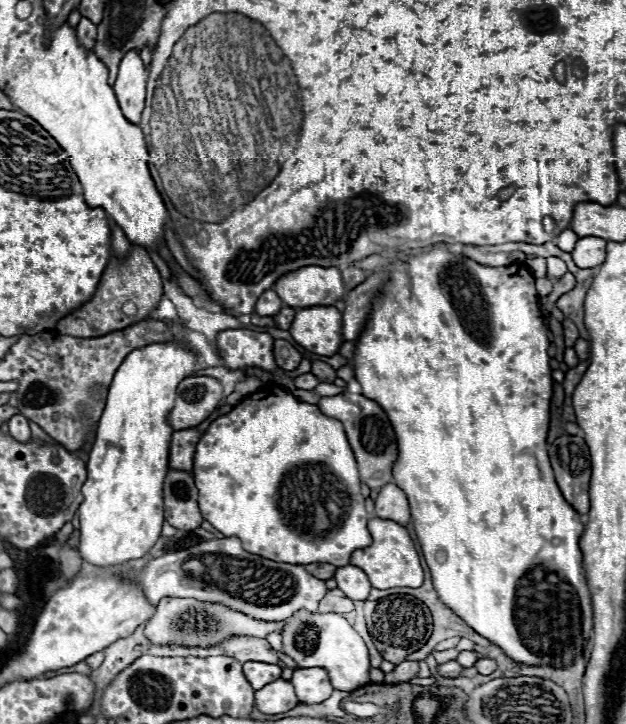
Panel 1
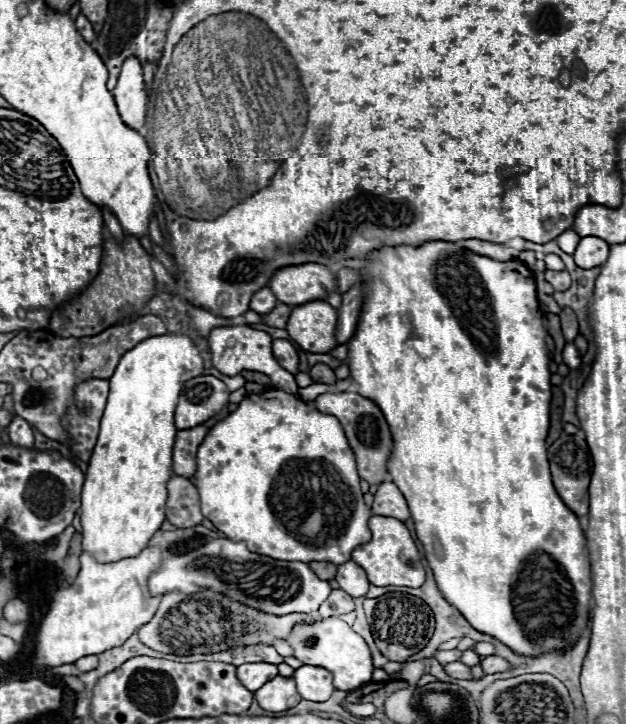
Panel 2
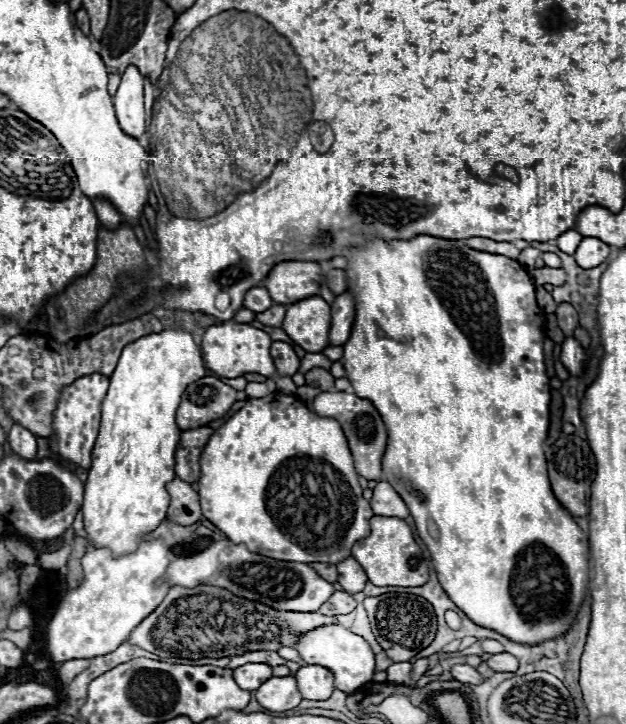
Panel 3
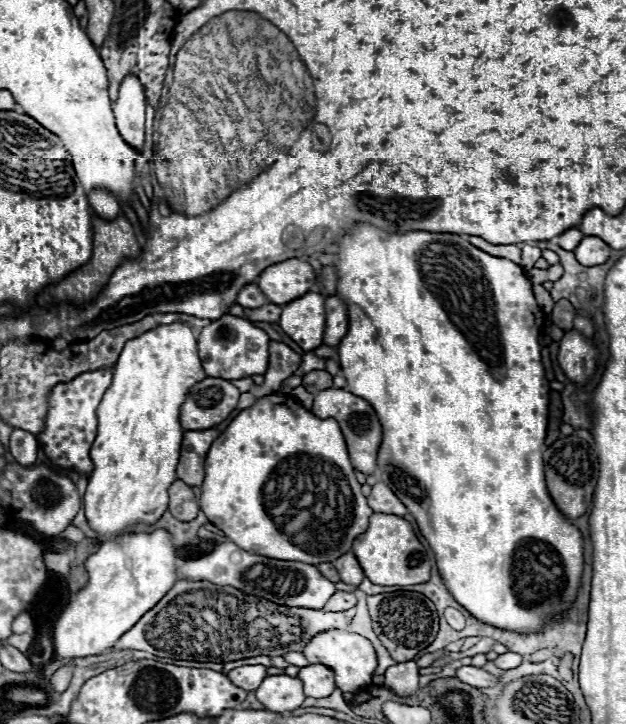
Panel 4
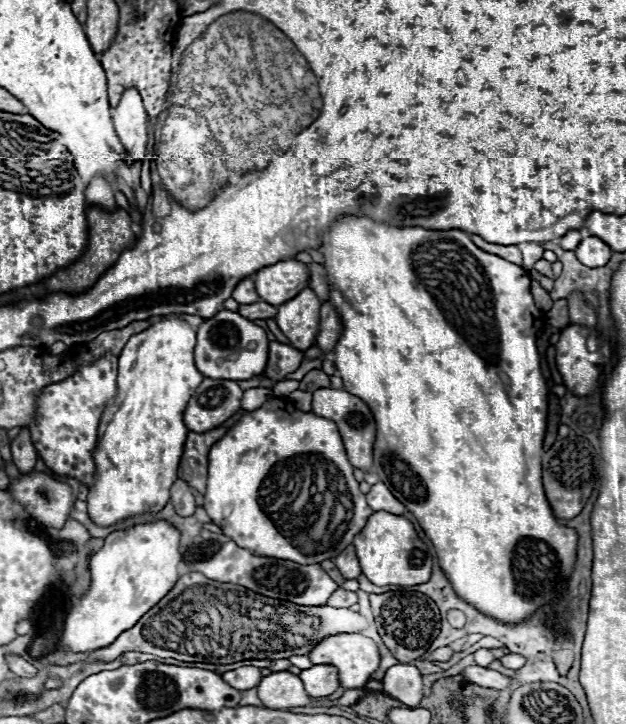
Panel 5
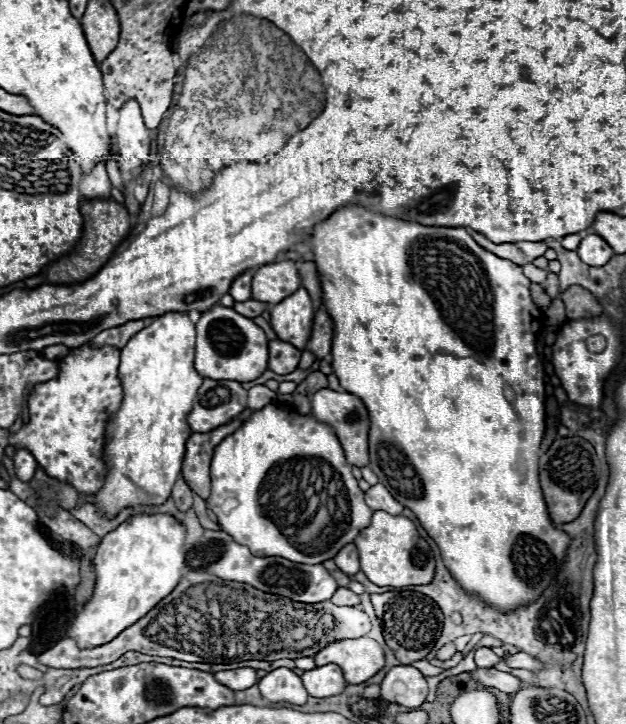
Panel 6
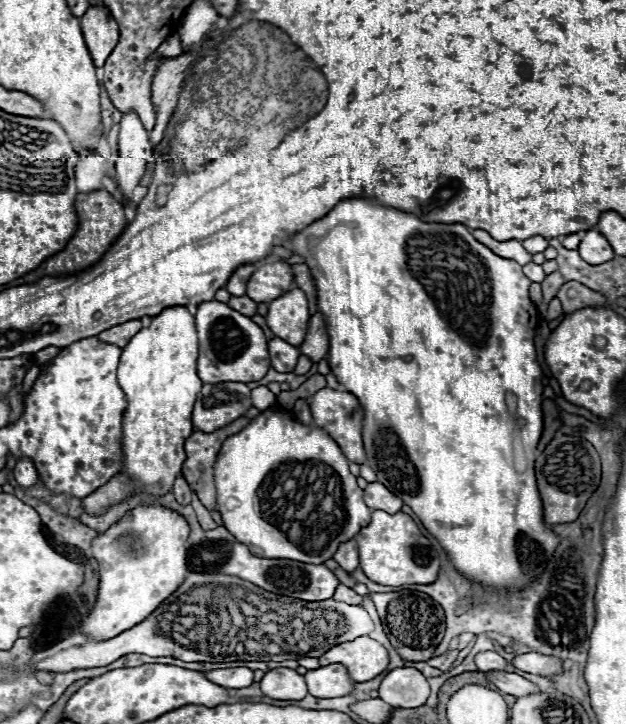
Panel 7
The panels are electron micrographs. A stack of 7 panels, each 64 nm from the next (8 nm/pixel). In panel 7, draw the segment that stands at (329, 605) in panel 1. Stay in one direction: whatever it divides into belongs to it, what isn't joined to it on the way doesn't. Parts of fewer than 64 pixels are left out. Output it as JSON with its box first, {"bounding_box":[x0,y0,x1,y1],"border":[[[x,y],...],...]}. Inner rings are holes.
{"bounding_box":[334,586,362,604],"border":[[[338,586],[336,588],[336,594],[334,594],[334,600],[338,602],[346,602],[346,604],[360,604],[362,602],[362,596],[356,594],[352,588],[348,586]]]}

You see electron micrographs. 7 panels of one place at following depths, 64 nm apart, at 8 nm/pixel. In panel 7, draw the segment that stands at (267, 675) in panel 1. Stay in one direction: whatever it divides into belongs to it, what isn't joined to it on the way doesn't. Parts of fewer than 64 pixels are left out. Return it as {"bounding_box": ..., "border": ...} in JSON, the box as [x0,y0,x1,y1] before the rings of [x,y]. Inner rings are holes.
{"bounding_box":[204,668,252,688],"border":[[[224,668],[224,670],[206,670],[204,676],[224,688],[246,688],[252,684],[250,668]]]}

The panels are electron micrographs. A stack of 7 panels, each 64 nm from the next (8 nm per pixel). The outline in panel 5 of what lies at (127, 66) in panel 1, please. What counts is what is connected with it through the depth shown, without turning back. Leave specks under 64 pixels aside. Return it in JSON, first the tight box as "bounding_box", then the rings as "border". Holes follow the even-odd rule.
{"bounding_box":[112,90,148,166],"border":[[[126,90],[120,104],[112,112],[114,112],[114,128],[126,152],[126,164],[130,166],[146,156],[148,146],[146,112],[140,94],[136,90]]]}

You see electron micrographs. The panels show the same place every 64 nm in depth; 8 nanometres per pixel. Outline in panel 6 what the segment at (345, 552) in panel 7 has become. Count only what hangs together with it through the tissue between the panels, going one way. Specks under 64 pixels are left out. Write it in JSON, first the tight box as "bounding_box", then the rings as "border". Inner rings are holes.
{"bounding_box":[334,544,360,576],"border":[[[346,544],[336,556],[334,556],[334,562],[340,570],[344,570],[344,574],[348,576],[354,576],[358,570],[360,570],[360,564],[358,564],[358,550],[354,544]]]}

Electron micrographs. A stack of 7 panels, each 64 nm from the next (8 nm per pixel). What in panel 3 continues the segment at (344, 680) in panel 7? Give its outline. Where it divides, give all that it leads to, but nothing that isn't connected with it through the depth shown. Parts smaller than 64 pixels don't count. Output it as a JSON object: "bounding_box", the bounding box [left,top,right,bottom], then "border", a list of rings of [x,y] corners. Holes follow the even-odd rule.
{"bounding_box":[296,664,334,700],"border":[[[308,664],[296,672],[300,694],[306,700],[326,700],[334,692],[334,676],[328,668]]]}

